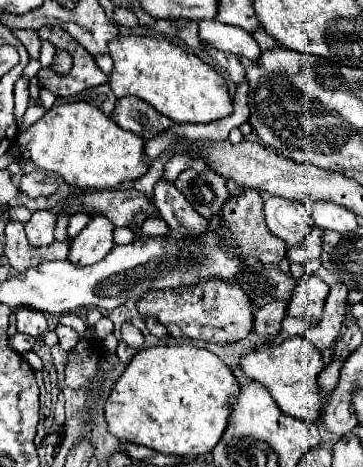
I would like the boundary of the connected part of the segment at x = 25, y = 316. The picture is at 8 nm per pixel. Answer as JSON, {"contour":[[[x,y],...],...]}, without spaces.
{"contour":[[[23,308],[17,312],[17,332],[29,334],[29,336],[41,336],[47,330],[47,320],[37,310]]]}

